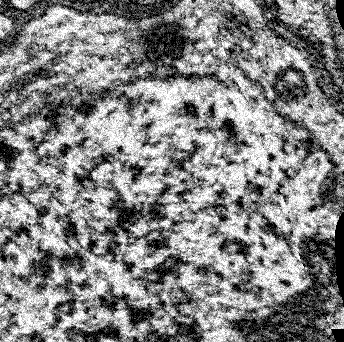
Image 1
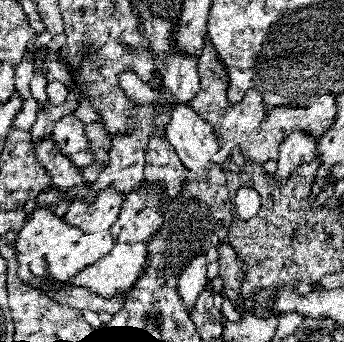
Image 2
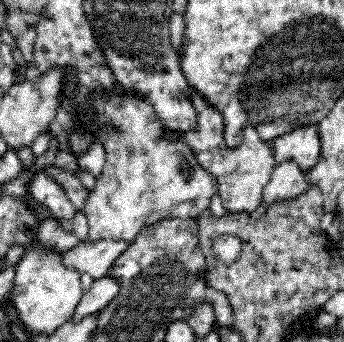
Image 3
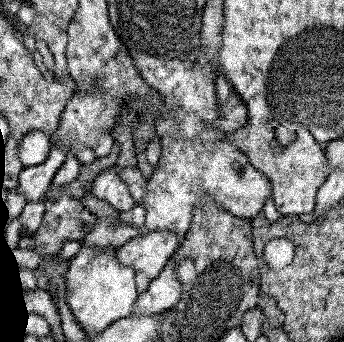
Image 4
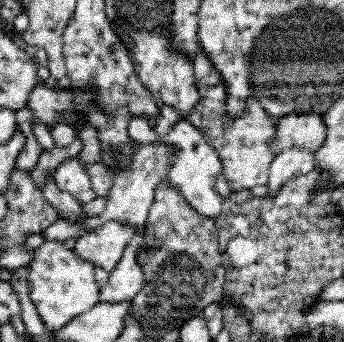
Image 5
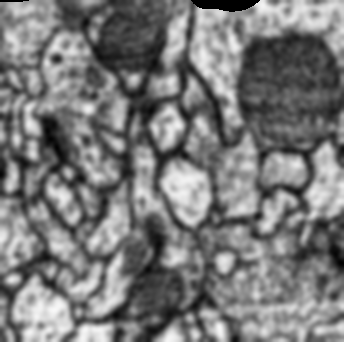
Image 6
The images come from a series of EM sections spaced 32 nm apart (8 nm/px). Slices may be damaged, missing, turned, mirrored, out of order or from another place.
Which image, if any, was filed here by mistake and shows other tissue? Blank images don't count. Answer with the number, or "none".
1

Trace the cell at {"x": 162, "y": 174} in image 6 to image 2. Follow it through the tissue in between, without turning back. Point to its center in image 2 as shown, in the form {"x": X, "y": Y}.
{"x": 195, "y": 142}

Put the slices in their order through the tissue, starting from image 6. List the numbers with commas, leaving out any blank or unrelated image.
6, 2, 5, 4, 3

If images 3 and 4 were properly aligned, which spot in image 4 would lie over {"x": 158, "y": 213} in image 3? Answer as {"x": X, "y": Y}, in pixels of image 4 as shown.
{"x": 210, "y": 202}

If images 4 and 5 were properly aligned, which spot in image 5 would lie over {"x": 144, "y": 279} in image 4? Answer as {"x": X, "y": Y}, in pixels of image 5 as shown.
{"x": 104, "y": 270}

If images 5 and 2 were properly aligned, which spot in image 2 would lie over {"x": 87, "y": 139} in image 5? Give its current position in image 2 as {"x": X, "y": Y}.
{"x": 80, "y": 95}

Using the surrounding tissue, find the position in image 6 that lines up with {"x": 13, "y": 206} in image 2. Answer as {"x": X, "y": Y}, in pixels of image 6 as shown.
{"x": 5, "y": 270}

